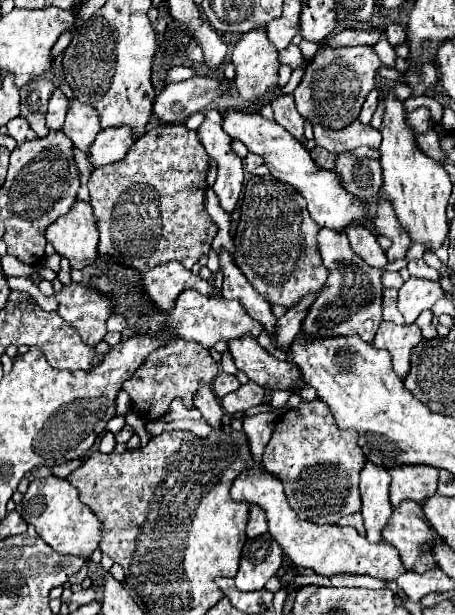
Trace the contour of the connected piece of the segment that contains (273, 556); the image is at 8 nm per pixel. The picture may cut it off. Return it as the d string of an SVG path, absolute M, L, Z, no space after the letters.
M268 535L246 539L240 559L238 575L234 583L240 591L258 591L264 589L266 581L278 573L284 563L284 553L280 545Z

